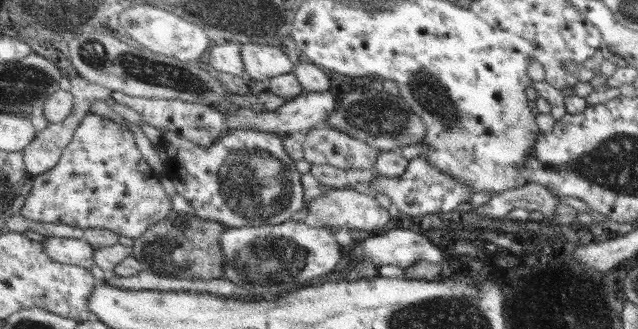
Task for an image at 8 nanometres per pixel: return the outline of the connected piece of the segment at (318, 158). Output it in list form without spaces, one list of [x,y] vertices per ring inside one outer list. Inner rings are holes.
[[[331,127],[313,128],[304,142],[305,160],[340,169],[375,169],[380,155],[371,145]]]

